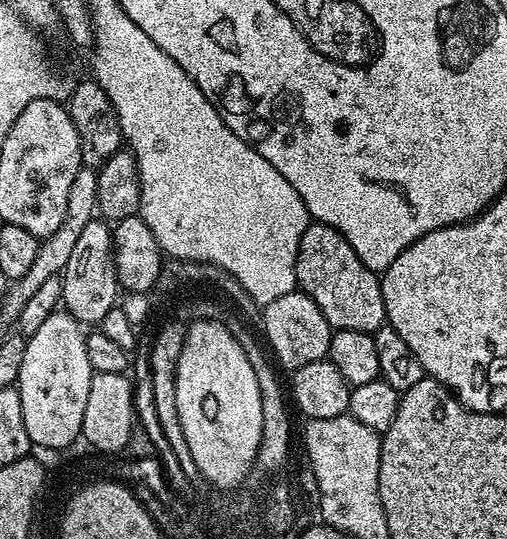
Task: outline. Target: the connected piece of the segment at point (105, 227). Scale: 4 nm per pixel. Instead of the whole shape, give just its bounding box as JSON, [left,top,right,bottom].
[61,217,119,325]

